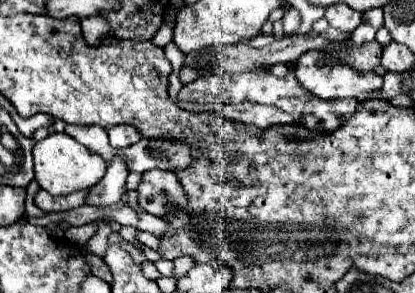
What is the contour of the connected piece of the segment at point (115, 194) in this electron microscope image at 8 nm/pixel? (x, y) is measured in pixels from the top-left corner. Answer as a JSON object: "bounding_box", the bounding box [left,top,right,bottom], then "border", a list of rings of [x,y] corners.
{"bounding_box":[86,156,128,208],"border":[[[114,156],[110,162],[106,162],[106,174],[104,178],[90,188],[90,194],[86,198],[86,204],[108,208],[112,204],[120,204],[126,200],[126,178],[128,178],[128,166],[124,156]]]}

